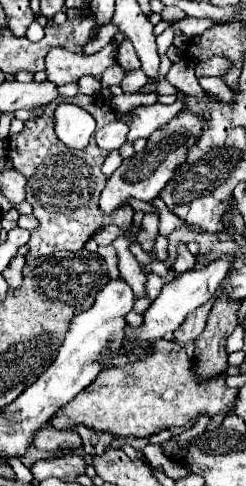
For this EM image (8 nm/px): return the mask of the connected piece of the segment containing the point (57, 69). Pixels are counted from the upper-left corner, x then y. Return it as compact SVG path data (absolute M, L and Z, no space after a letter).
M108 43L94 55L80 55L66 49L50 49L46 55L46 75L48 81L56 85L76 83L82 75L102 75L104 69L114 65L114 51L118 49L116 43Z

